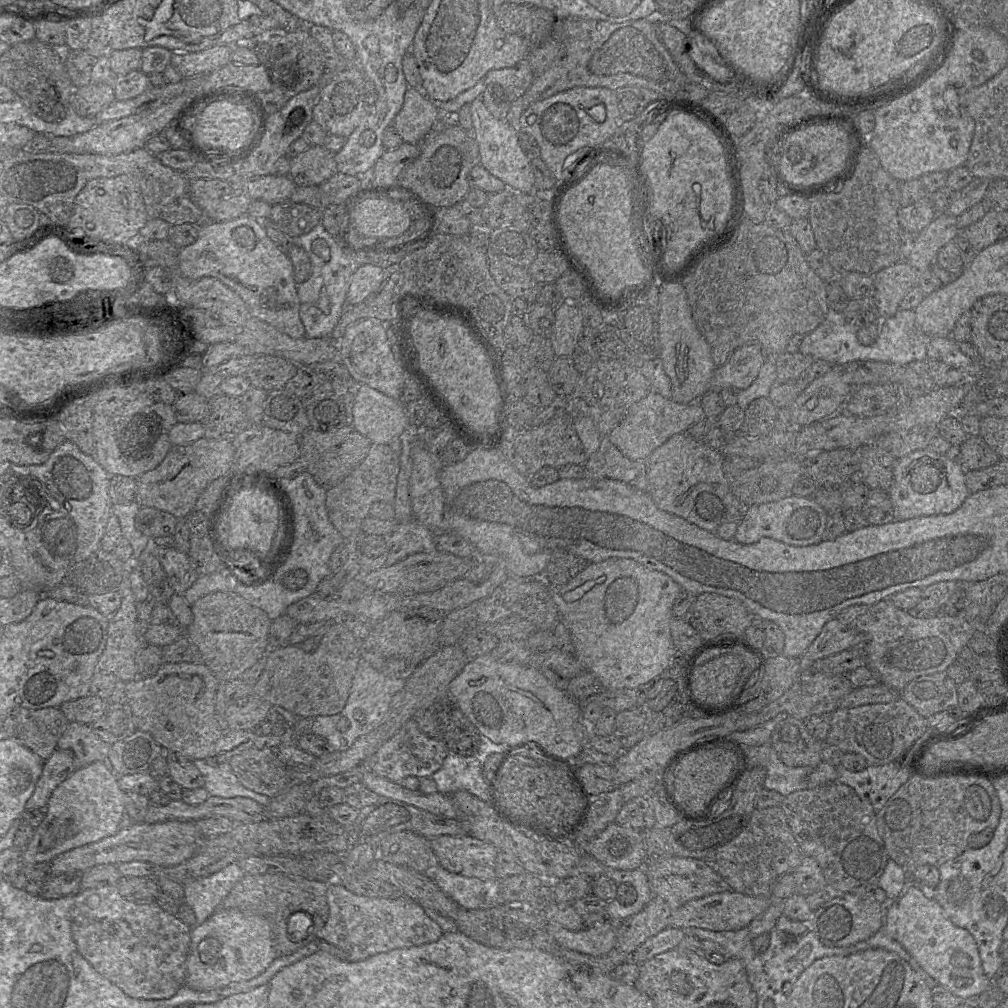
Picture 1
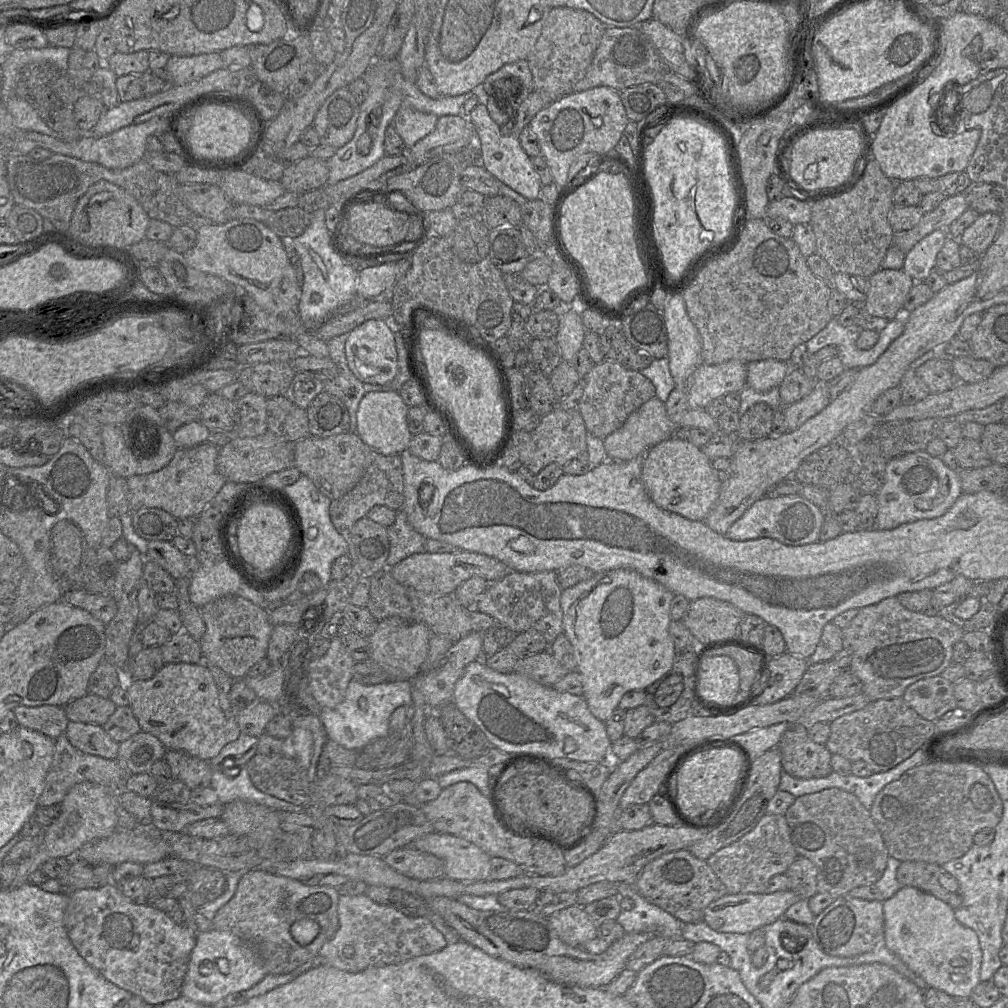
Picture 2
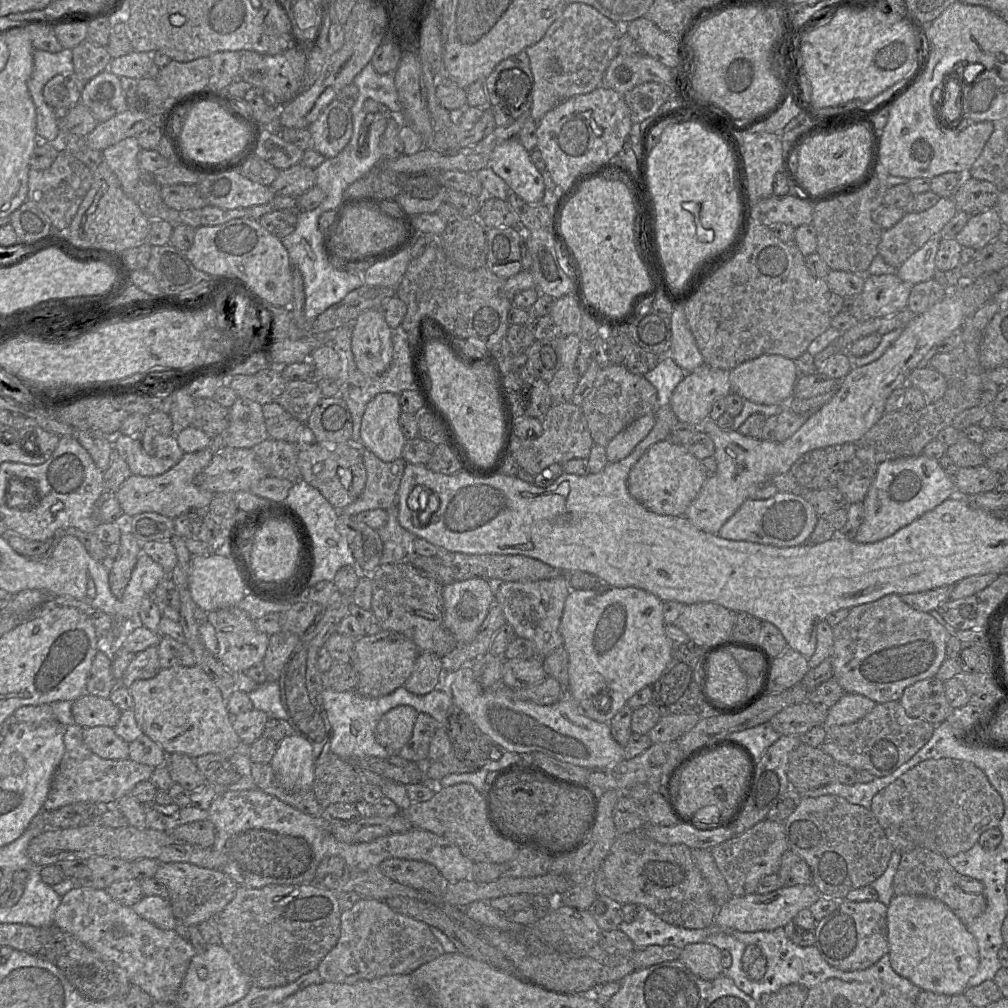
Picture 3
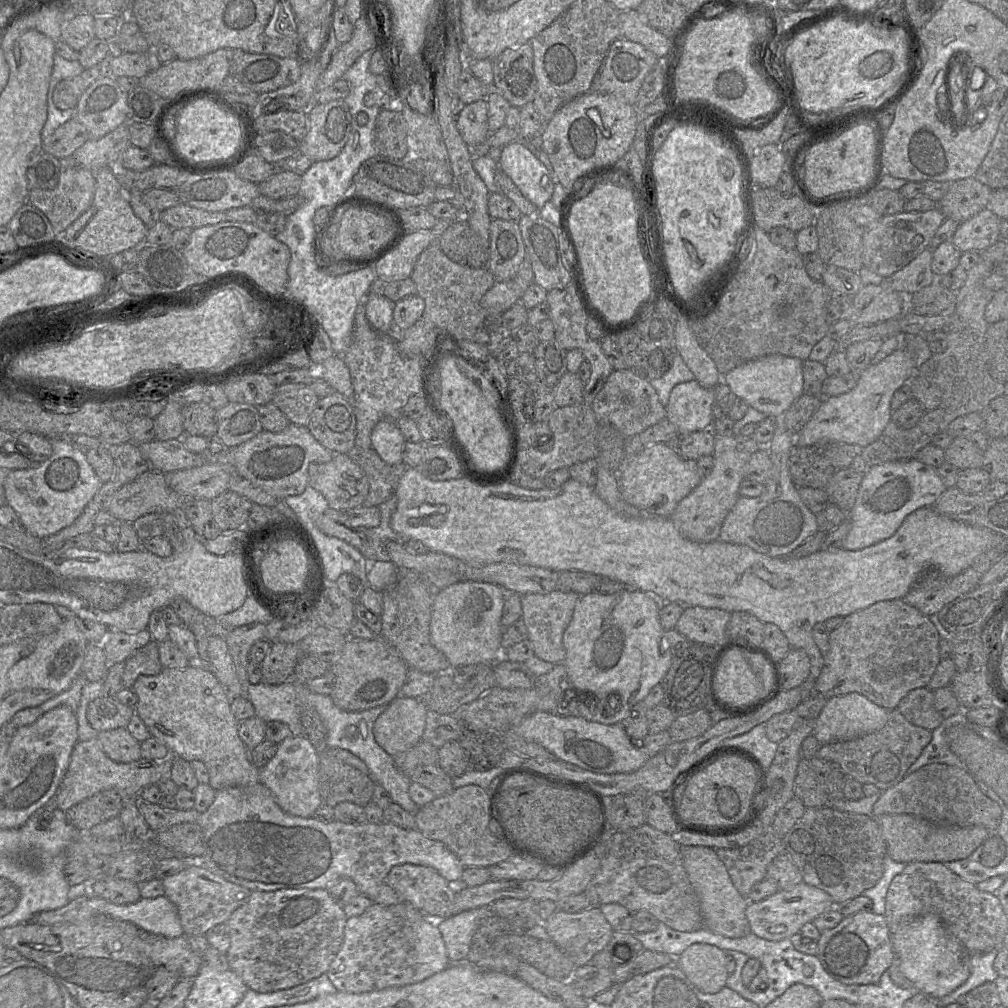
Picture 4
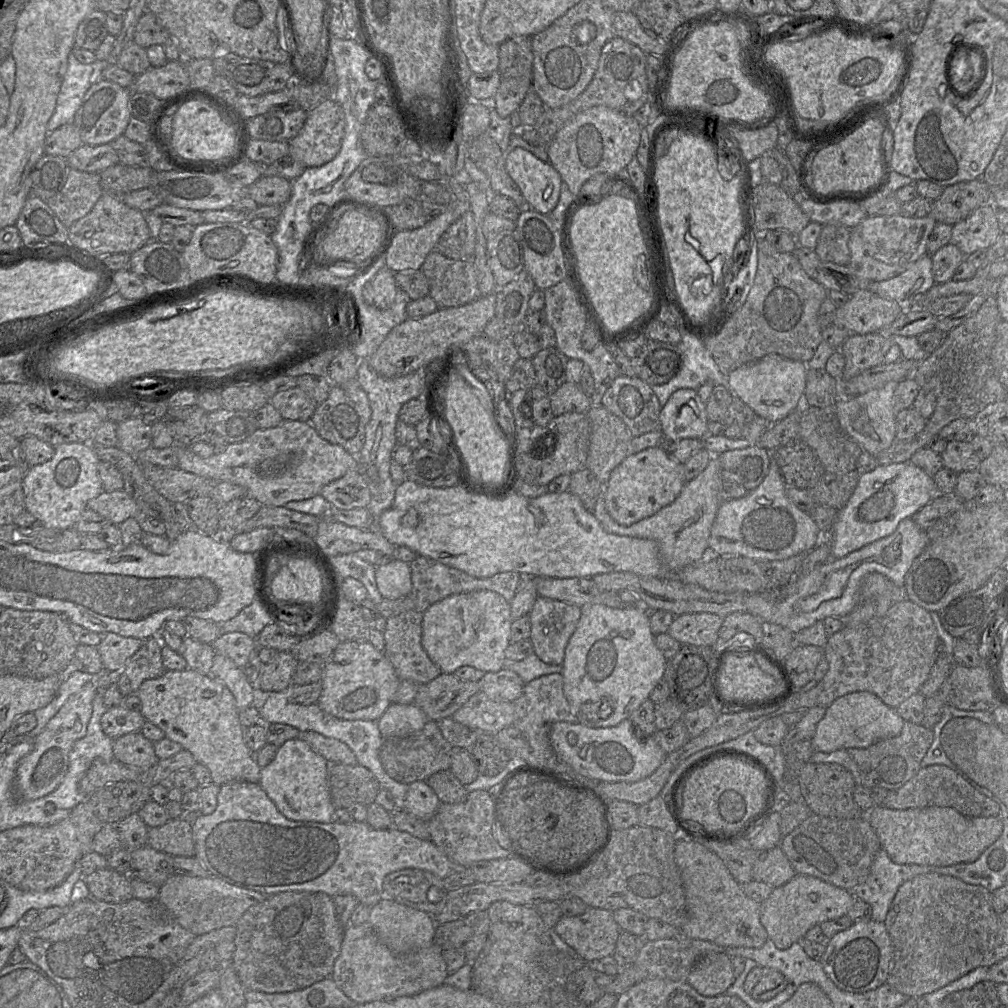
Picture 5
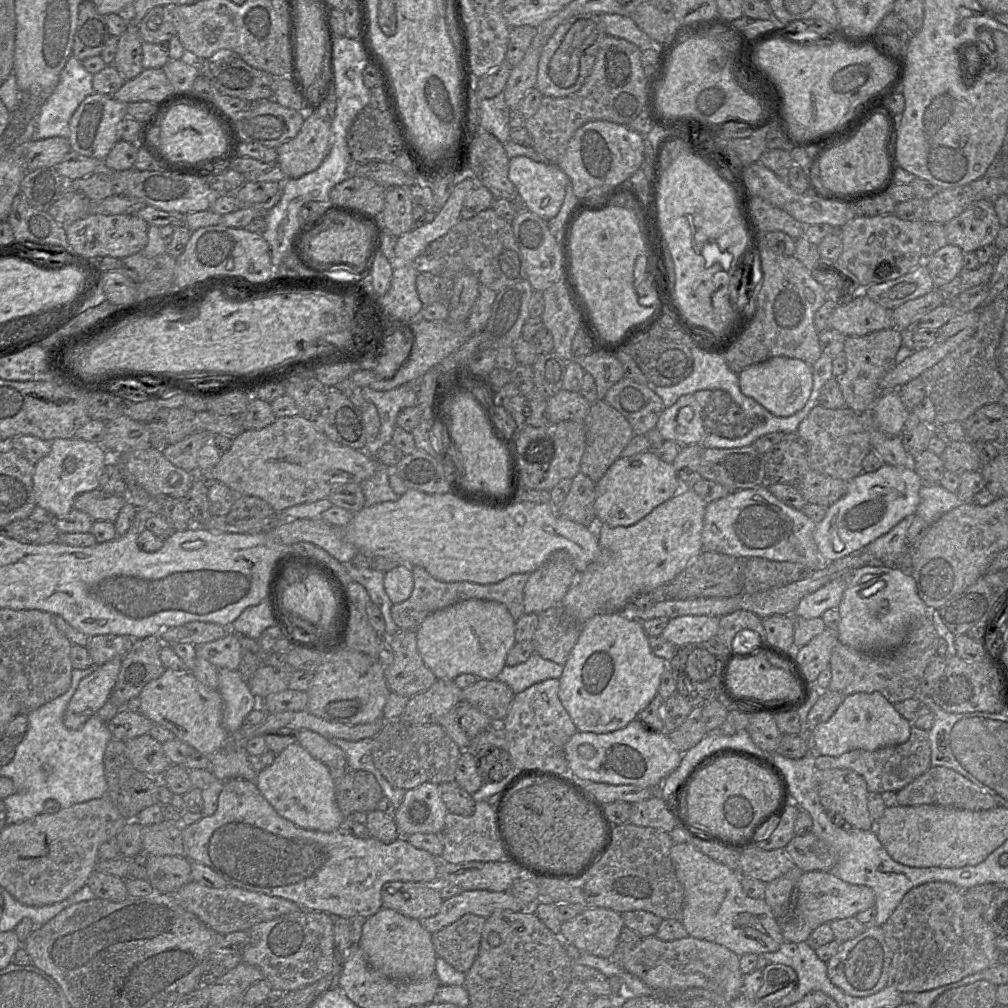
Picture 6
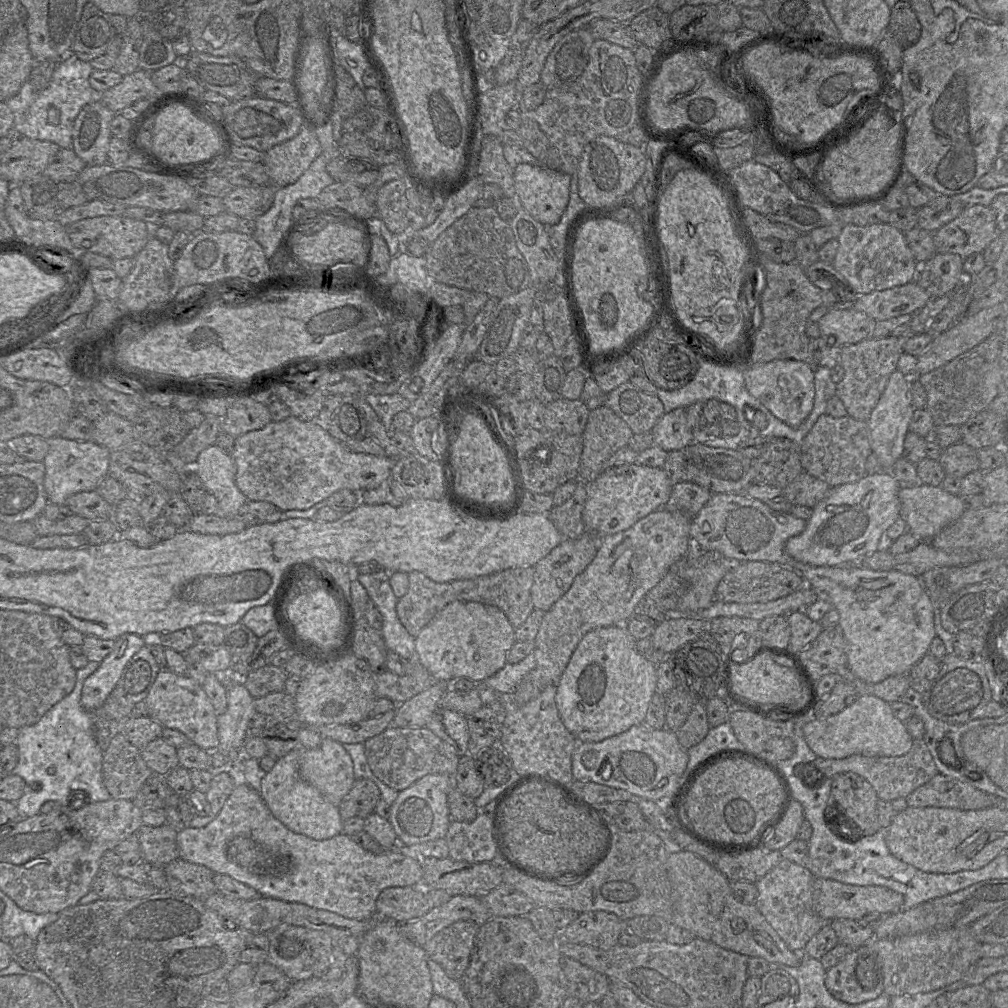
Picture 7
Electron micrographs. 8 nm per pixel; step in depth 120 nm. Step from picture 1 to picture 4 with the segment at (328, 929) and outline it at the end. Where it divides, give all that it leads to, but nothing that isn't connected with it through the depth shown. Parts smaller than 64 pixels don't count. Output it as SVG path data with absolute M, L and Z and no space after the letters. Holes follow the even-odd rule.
M373 903L361 915L346 919L341 947L326 974L338 991L365 993L421 982L447 968L449 958L442 935L430 916L413 923Z

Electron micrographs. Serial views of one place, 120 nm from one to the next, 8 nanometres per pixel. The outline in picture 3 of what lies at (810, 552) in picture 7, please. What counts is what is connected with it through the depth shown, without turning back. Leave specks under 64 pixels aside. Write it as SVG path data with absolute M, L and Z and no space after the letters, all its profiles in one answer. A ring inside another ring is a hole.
M920 454L882 462L877 465L876 477L862 501L864 518L854 540L871 543L887 538L954 495L955 479L945 473L939 460Z

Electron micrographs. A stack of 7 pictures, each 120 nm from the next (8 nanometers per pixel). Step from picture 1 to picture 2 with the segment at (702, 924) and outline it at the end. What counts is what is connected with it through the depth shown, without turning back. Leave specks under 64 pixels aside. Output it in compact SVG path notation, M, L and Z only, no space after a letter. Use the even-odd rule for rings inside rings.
M791 890L778 891L772 894L727 894L707 906L704 911L703 922L719 933L750 934L783 918L786 910L800 899Z

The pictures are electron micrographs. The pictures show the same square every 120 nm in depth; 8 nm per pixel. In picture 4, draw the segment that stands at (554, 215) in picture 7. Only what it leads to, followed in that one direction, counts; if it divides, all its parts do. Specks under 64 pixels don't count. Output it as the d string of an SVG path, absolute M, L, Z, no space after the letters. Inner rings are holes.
M512 142L499 151L499 169L506 173L520 190L522 195L540 210L549 213L549 201L554 186L558 182L555 173L550 173L545 165L522 143Z

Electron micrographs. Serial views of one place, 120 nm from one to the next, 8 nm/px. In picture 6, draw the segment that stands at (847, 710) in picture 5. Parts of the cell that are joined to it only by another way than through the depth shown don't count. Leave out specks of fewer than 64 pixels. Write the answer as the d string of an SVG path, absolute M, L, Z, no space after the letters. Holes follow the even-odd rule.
M858 692L845 696L834 714L812 730L812 750L823 756L840 756L851 750L874 751L906 742L911 727L912 722L903 718L880 692Z

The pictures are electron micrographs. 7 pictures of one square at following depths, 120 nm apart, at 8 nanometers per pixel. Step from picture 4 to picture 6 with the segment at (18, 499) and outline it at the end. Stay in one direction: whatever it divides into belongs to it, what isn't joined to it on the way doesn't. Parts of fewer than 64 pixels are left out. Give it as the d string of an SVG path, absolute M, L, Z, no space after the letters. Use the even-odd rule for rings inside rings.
M61 438L51 441L50 452L34 465L33 491L36 505L55 515L65 517L74 507L77 495L99 488L99 473L110 460L100 445L79 438Z

